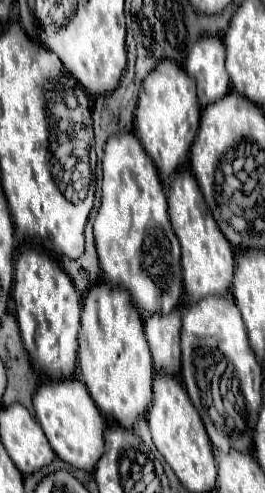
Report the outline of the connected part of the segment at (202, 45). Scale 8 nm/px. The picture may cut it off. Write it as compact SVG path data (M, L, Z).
M216 35L198 39L186 57L184 69L192 79L196 79L198 99L202 107L210 105L212 101L218 101L230 91L224 59L224 43Z

